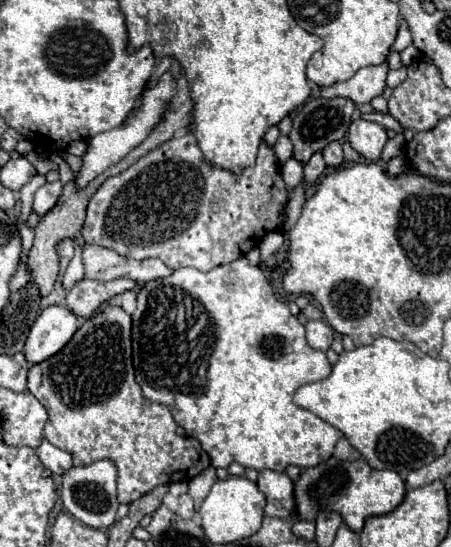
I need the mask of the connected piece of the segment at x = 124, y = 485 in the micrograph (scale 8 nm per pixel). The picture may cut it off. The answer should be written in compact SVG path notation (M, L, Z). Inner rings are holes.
M106 304L76 330L72 340L66 344L66 350L62 348L50 360L30 366L28 372L28 390L46 410L50 410L44 438L58 448L68 450L74 456L74 466L92 464L96 460L112 460L118 468L120 504L130 504L160 484L188 482L210 466L210 458L200 442L192 440L190 436L176 434L176 422L170 410L166 406L148 402L142 396L142 388L134 380L130 328L132 318L120 306Z

